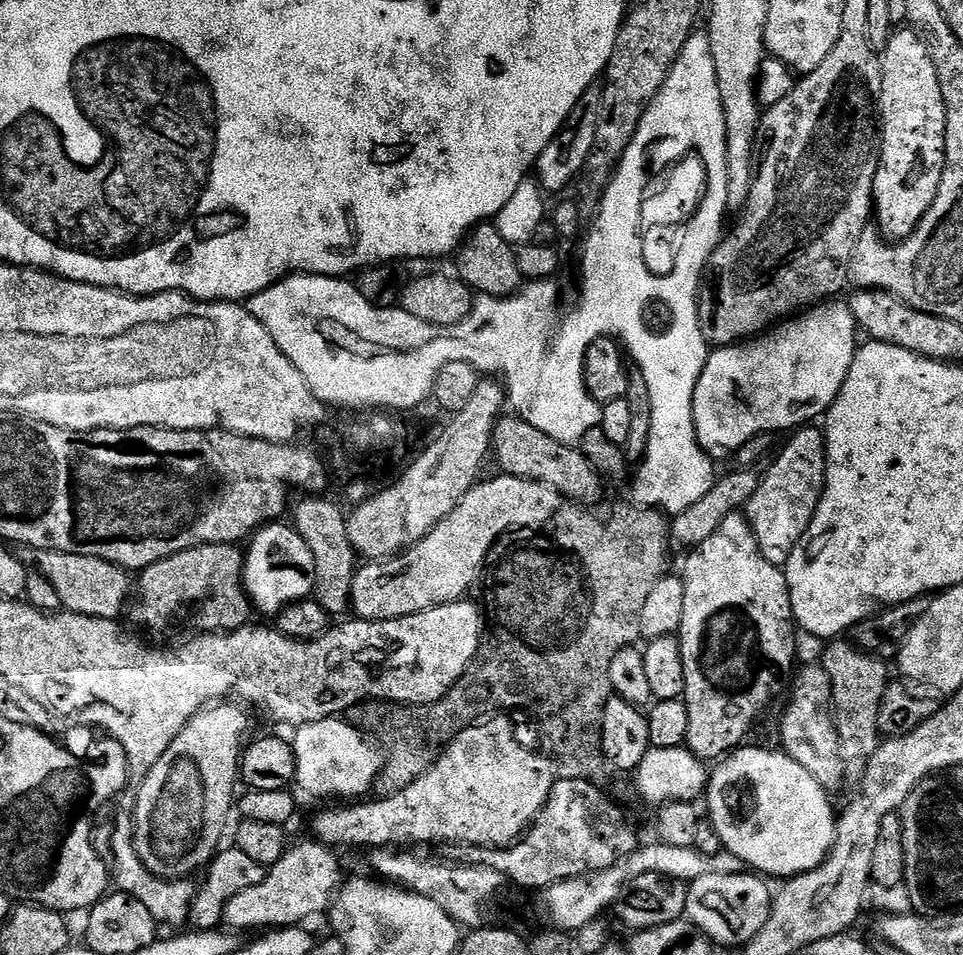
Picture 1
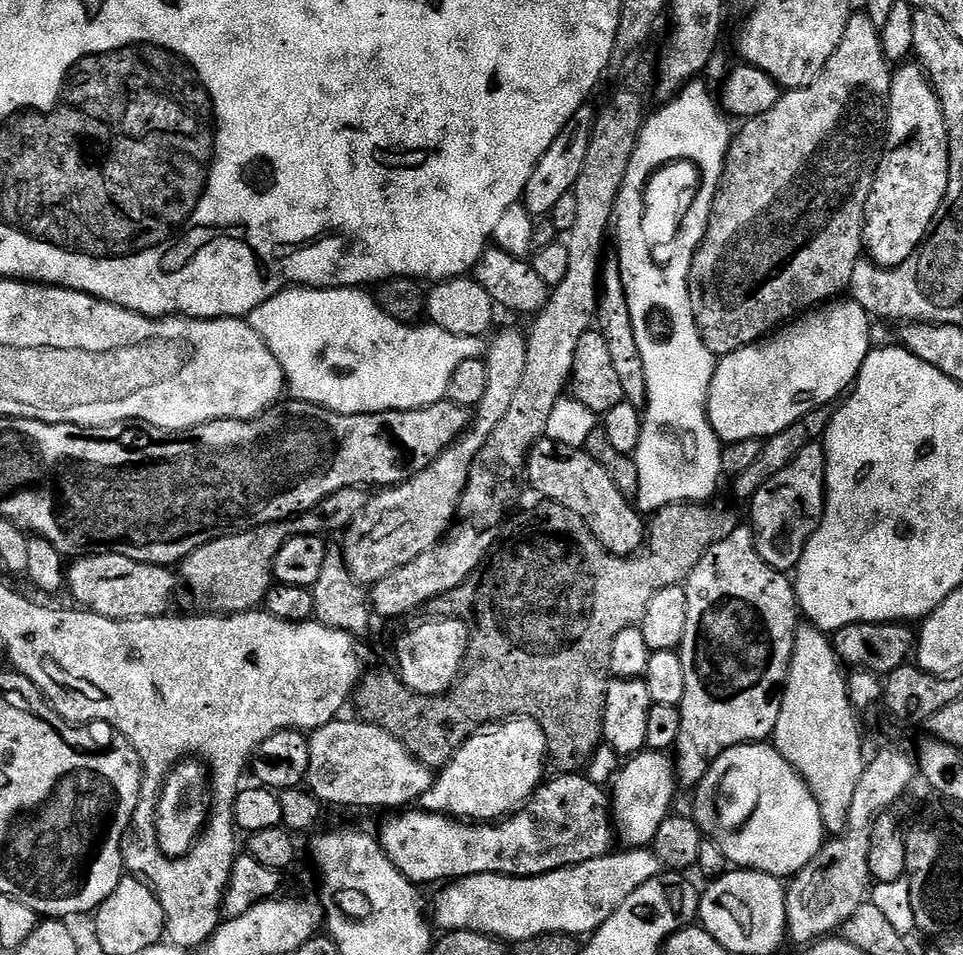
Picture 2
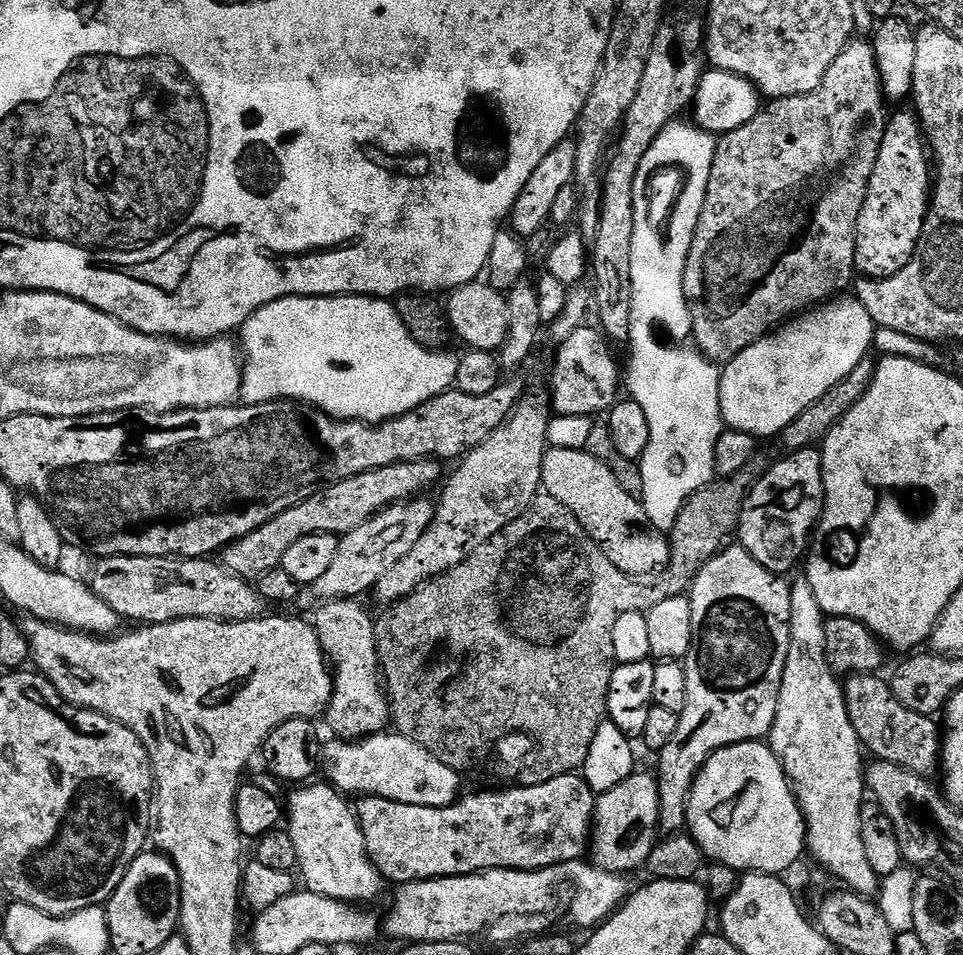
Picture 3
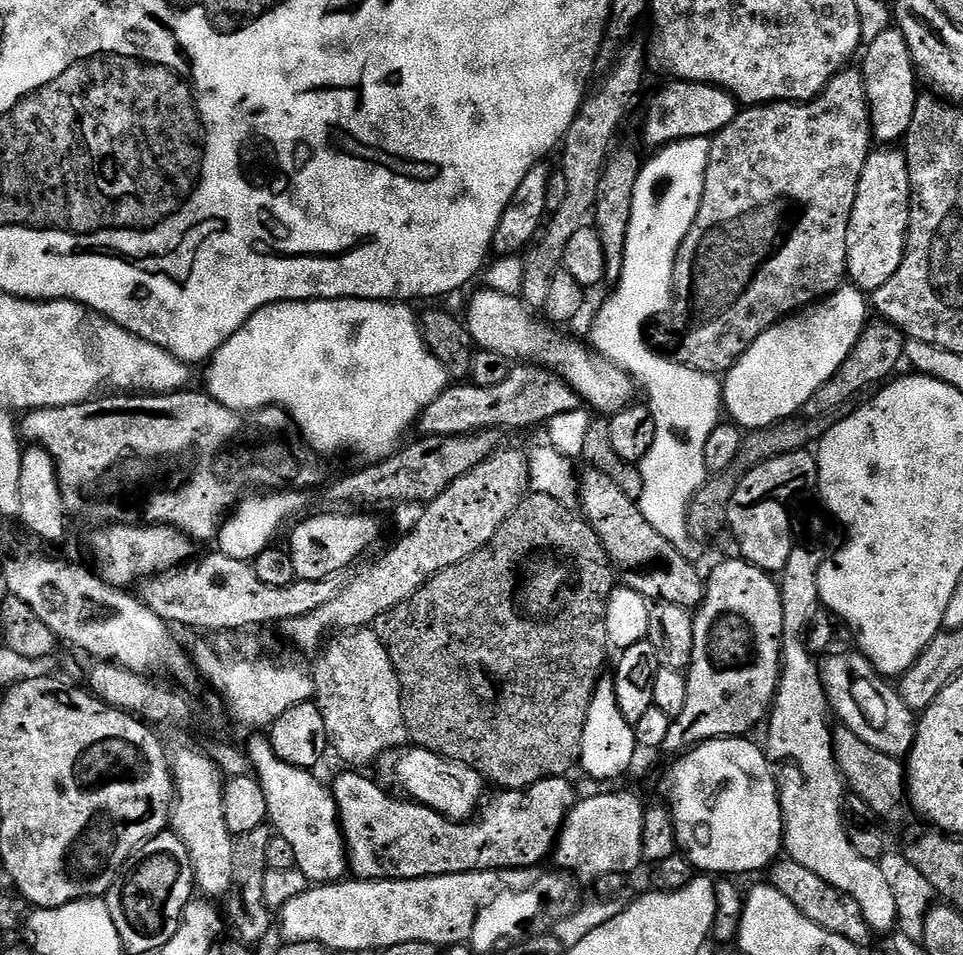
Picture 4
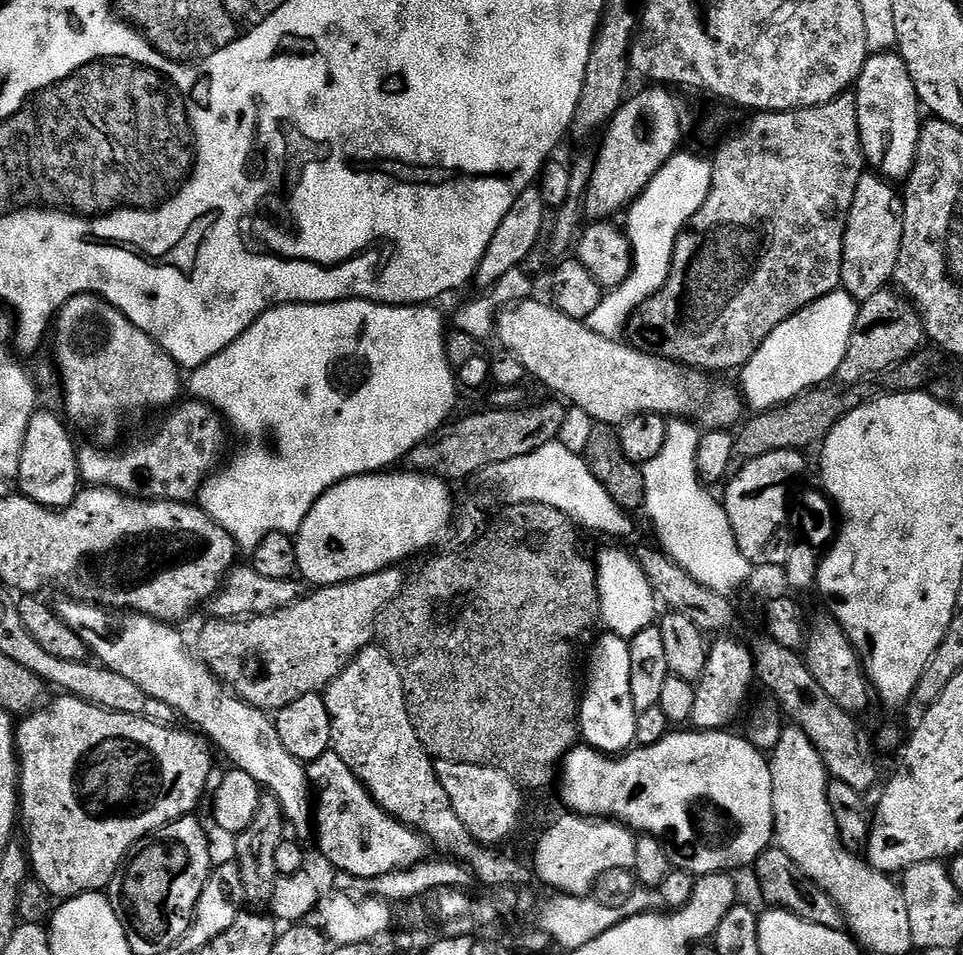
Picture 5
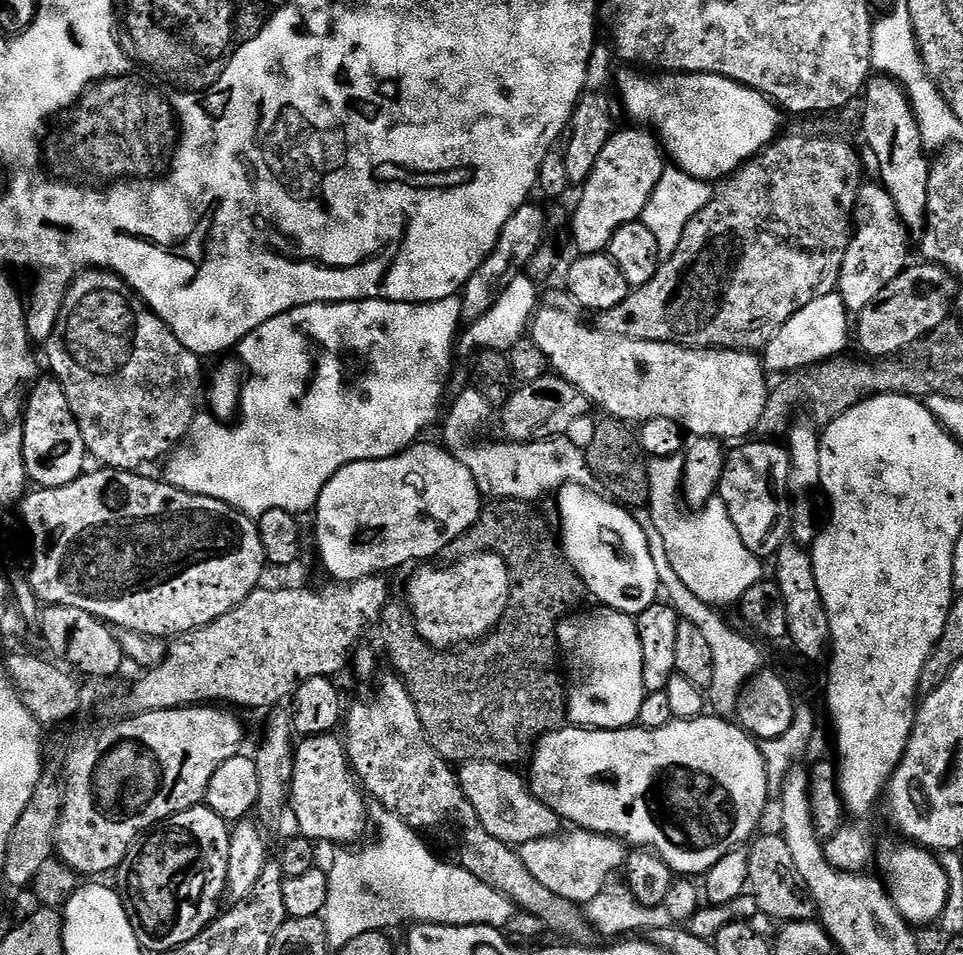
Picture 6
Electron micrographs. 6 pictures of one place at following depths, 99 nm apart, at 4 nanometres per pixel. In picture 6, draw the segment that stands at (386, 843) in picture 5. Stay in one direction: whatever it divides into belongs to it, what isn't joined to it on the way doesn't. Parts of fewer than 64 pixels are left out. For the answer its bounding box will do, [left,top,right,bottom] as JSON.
[288,734,370,846]

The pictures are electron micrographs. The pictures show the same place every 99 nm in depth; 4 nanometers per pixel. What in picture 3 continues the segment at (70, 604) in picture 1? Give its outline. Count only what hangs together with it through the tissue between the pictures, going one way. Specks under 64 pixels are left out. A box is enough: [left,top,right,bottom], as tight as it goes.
[92,556,266,624]

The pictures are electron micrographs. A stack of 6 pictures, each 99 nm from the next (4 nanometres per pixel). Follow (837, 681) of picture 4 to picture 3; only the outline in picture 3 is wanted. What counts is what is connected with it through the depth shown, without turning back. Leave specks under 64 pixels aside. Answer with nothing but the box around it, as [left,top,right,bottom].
[843,675,942,778]

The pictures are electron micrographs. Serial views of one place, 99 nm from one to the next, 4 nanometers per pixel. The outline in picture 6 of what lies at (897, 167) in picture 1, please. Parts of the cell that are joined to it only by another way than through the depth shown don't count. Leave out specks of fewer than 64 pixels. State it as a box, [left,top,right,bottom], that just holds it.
[838,184,910,314]

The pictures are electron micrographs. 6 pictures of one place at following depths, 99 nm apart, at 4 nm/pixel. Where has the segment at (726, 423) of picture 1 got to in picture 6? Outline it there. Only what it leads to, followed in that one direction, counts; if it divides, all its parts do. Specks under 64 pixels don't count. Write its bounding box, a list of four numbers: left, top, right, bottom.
[762,292,850,374]

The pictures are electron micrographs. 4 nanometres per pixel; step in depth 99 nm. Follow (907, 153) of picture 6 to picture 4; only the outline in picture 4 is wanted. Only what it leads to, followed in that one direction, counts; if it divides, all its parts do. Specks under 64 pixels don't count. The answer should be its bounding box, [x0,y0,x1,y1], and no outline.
[862,26,918,145]

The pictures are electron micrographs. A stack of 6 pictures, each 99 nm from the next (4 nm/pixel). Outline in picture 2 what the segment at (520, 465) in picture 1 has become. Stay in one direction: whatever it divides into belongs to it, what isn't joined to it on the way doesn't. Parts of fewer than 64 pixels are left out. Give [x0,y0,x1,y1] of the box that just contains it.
[526,438,646,556]

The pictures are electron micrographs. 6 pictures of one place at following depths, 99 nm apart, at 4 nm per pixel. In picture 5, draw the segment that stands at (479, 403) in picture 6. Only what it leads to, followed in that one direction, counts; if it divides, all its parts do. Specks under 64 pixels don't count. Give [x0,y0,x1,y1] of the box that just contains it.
[480,440,632,536]

